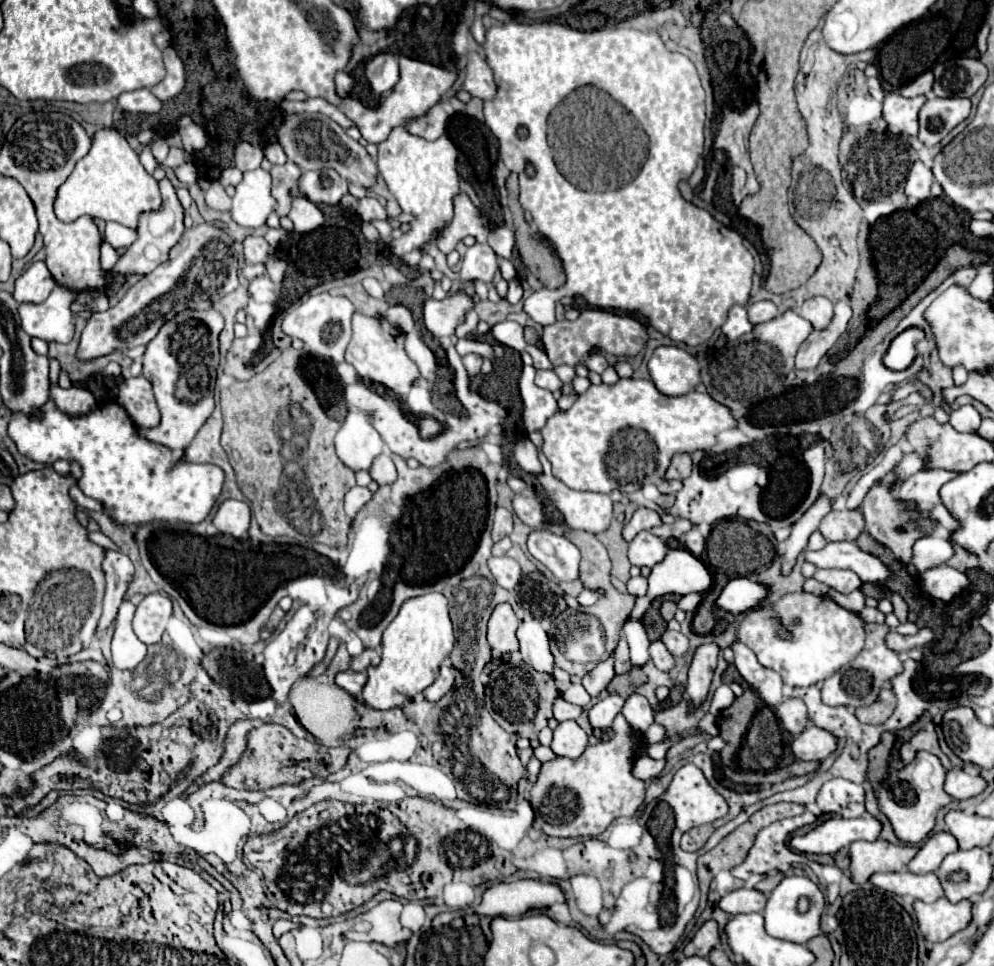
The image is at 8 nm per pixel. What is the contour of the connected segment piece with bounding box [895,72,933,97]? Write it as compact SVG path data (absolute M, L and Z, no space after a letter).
M925 72L921 76L917 76L913 82L909 82L907 86L895 88L895 90L901 92L905 97L915 97L917 94L929 94L931 92L931 86L933 86L933 74L931 72Z

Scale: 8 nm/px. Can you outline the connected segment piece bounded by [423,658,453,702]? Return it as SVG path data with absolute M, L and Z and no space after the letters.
M447 658L447 660L443 660L443 664L441 664L439 678L437 678L429 688L423 690L423 696L425 696L427 700L437 702L437 700L441 700L441 698L451 690L451 686L453 686L453 666L451 666L451 660Z

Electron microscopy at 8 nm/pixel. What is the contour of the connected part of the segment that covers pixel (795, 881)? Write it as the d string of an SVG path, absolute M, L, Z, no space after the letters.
M787 876L773 888L771 896L767 898L767 906L763 910L765 930L773 938L805 944L807 940L811 940L821 932L819 920L821 920L823 906L825 900L815 882L811 882L807 876Z

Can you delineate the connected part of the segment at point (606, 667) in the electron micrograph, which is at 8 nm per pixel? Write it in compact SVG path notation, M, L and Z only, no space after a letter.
M609 656L609 660L597 664L589 674L583 676L583 686L591 696L599 696L607 684L613 680L615 670L613 670L613 656Z

